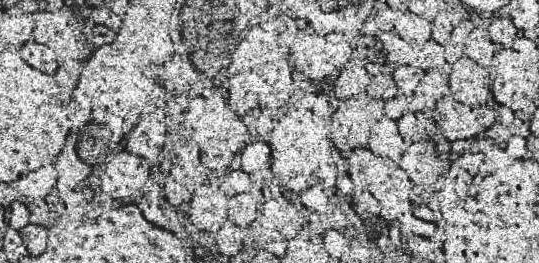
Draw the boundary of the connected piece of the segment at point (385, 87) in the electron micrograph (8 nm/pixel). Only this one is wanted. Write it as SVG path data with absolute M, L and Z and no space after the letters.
M378 73L376 77L372 77L370 87L368 87L368 93L376 95L380 99L390 99L392 95L398 93L396 83L394 83L394 77L390 73Z

